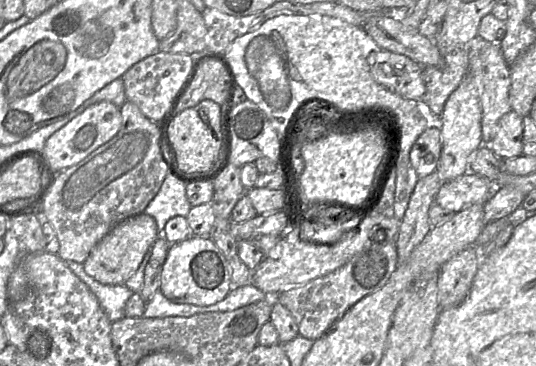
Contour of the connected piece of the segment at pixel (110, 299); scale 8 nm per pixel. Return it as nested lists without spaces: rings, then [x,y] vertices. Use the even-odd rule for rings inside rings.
[[[72,260],[65,261],[65,264],[97,297],[98,302],[105,314],[107,312],[113,319],[125,316],[124,307],[126,301],[133,293],[130,289],[128,289],[128,287],[126,287],[125,284],[102,284],[84,271],[83,264]]]

